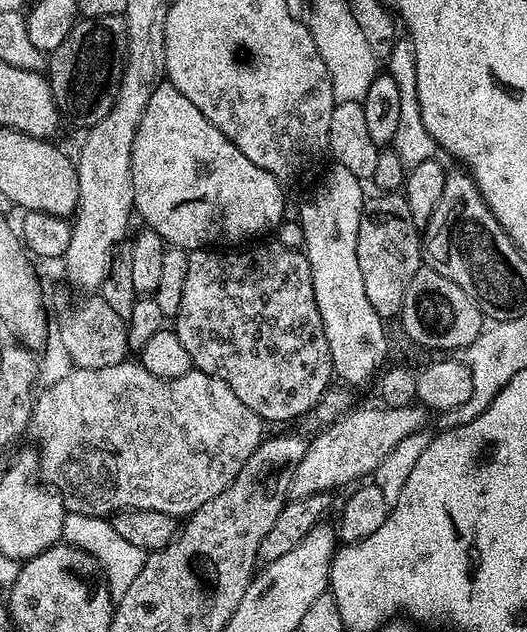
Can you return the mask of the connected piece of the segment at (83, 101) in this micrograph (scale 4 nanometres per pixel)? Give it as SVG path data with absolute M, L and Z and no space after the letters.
M102 16L77 21L70 36L66 36L47 59L46 77L56 97L56 107L67 121L69 118L81 128L87 128L108 115L118 96L127 52L128 37L123 17Z

